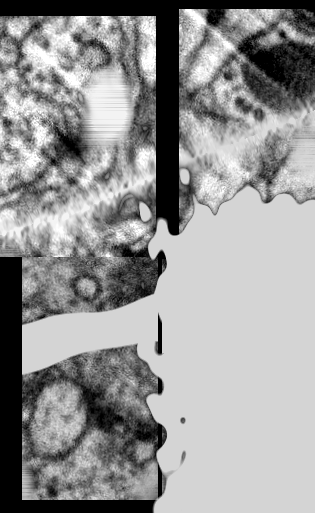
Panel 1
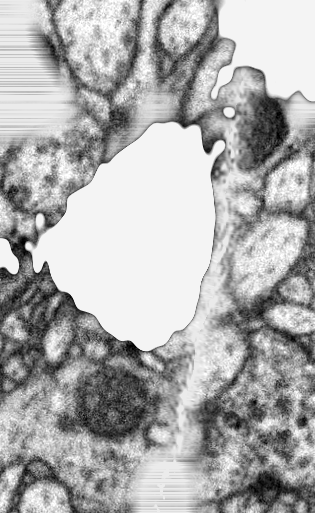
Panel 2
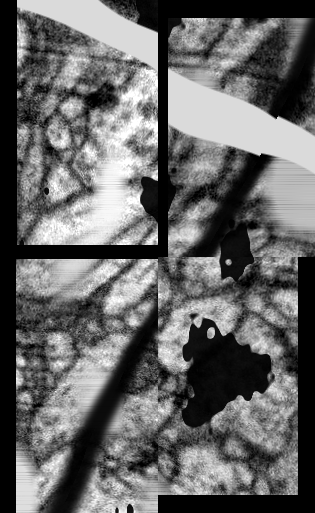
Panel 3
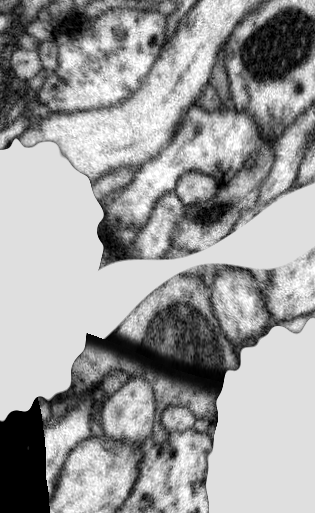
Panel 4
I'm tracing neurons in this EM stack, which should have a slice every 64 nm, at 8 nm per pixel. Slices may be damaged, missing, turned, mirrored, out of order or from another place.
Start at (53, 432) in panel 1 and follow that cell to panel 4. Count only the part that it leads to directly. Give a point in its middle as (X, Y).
(131, 414)

